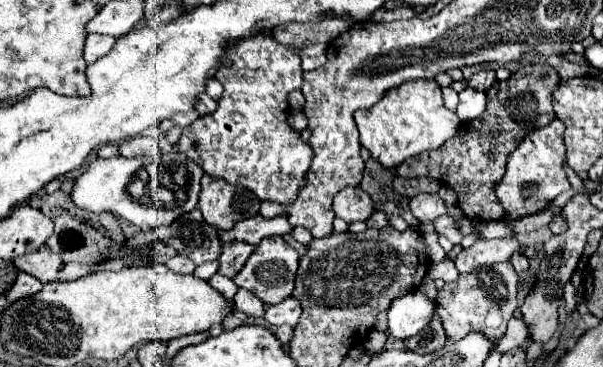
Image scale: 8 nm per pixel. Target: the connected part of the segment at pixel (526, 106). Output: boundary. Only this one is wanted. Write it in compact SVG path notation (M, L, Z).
M527 65L517 69L507 81L495 81L487 89L487 113L483 113L483 119L463 123L451 141L431 153L405 161L395 173L405 179L429 175L441 185L455 189L459 207L471 221L503 219L505 211L495 195L495 185L505 175L507 157L517 149L525 135L555 119L551 101L559 83L559 73L547 65Z

